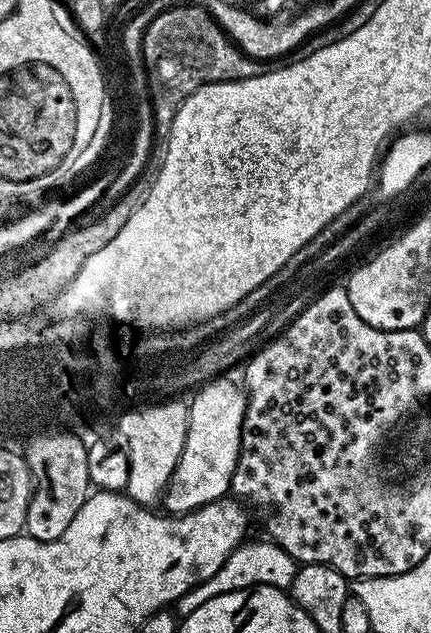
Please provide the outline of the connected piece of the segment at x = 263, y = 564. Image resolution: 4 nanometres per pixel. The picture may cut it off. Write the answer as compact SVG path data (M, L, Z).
M264 541L265 543L249 542L242 542L237 550L232 551L225 558L219 573L215 573L215 577L198 583L182 599L177 600L175 611L178 616L184 617L195 613L195 609L199 609L199 605L207 605L207 601L211 601L211 597L219 597L223 593L242 591L248 587L258 587L259 585L271 585L282 589L292 588L295 573L299 566L297 560L289 556L278 543L272 541Z

